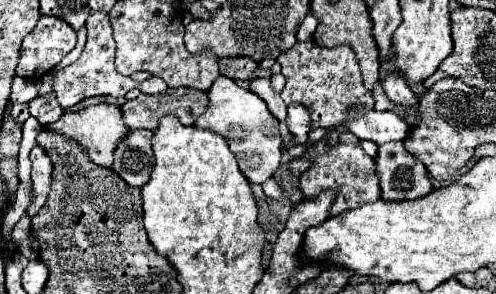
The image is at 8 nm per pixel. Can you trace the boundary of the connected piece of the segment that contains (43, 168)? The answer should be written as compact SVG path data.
M34 145L30 151L30 161L32 161L32 185L36 191L36 199L30 205L30 215L34 215L46 201L48 191L50 191L50 175L52 175L52 161L48 155L44 155L44 149L40 145Z

